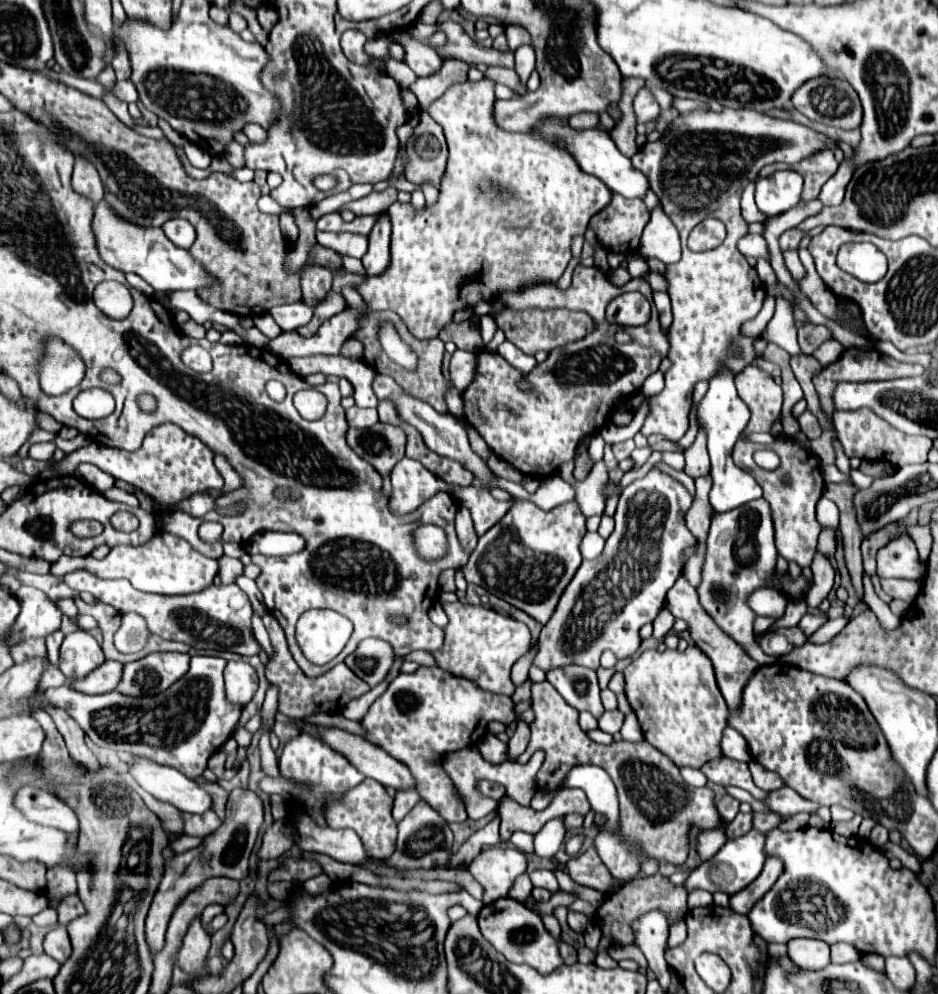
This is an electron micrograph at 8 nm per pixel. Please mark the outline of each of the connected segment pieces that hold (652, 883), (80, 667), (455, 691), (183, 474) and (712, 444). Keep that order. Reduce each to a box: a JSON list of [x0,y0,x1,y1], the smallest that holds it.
[[596,875,688,945],[60,631,104,679],[361,667,514,821],[42,423,224,517],[696,373,762,513]]

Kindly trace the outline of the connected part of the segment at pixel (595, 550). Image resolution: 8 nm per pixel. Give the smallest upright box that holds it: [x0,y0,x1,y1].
[580,531,604,559]

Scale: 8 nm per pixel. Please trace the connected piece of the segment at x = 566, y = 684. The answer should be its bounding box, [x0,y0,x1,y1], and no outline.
[546,665,604,719]

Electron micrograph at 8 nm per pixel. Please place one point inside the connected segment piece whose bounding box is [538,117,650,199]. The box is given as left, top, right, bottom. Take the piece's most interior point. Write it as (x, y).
(596, 154)

